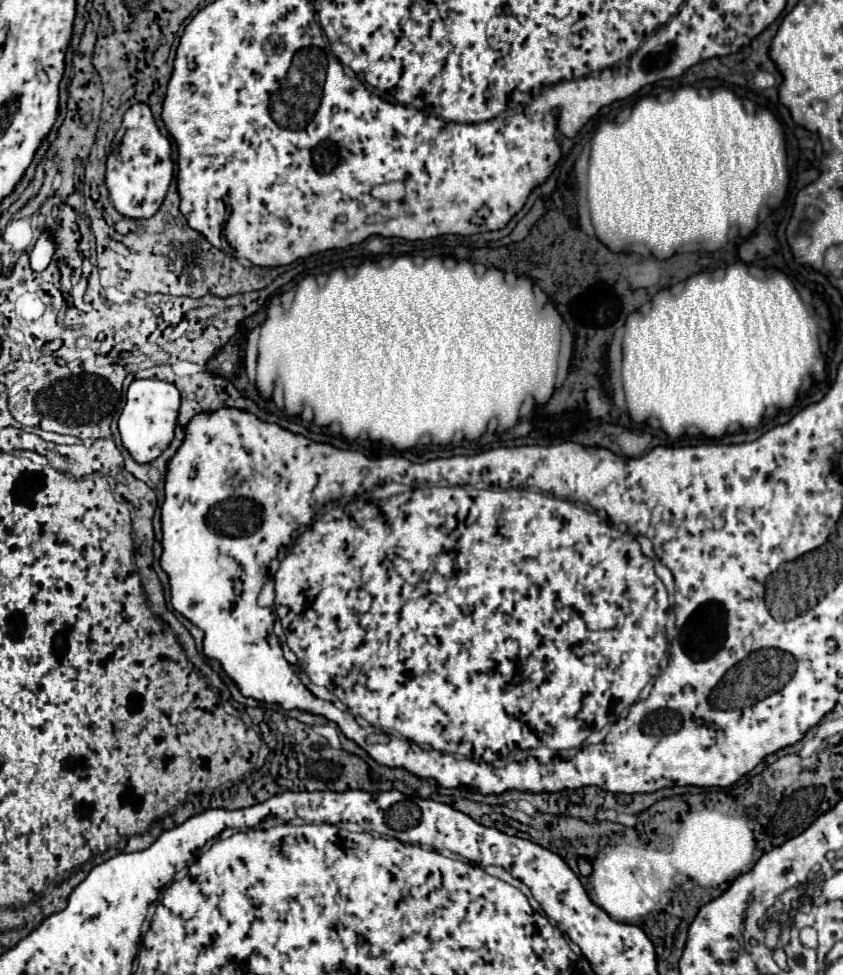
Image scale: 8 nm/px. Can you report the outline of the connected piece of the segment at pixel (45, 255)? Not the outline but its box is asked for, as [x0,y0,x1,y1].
[29,231,55,271]

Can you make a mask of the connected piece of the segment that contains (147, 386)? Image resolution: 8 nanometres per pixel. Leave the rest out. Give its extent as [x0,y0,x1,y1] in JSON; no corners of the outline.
[119,379,181,463]

